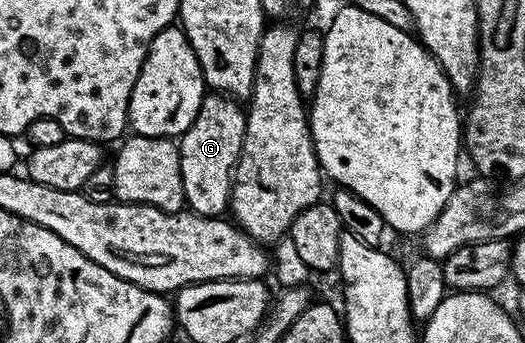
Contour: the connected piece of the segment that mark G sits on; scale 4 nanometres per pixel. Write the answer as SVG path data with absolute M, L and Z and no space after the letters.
M218 92L204 97L193 124L177 142L181 156L183 200L190 213L219 216L228 209L235 164L239 161L246 127L244 107L236 99Z

